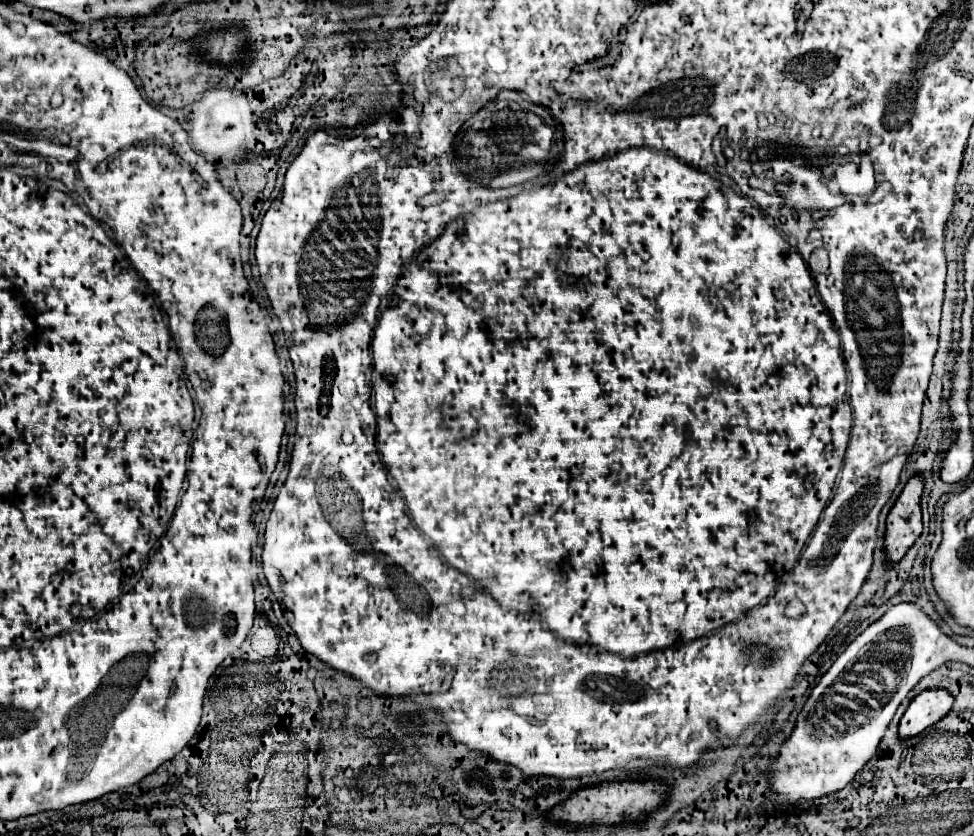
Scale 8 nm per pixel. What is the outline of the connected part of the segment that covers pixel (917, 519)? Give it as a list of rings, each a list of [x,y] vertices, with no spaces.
[[[921,473],[909,477],[901,495],[897,497],[893,509],[887,515],[885,551],[889,561],[899,561],[907,549],[921,535],[921,495],[925,489],[925,479]]]

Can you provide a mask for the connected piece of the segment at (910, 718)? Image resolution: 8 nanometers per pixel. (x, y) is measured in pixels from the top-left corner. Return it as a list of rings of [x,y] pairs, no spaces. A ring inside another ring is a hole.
[[[945,689],[923,691],[909,703],[905,715],[901,717],[899,723],[901,739],[919,735],[927,727],[935,725],[949,713],[951,707],[953,707],[953,695],[949,695],[949,691]]]

